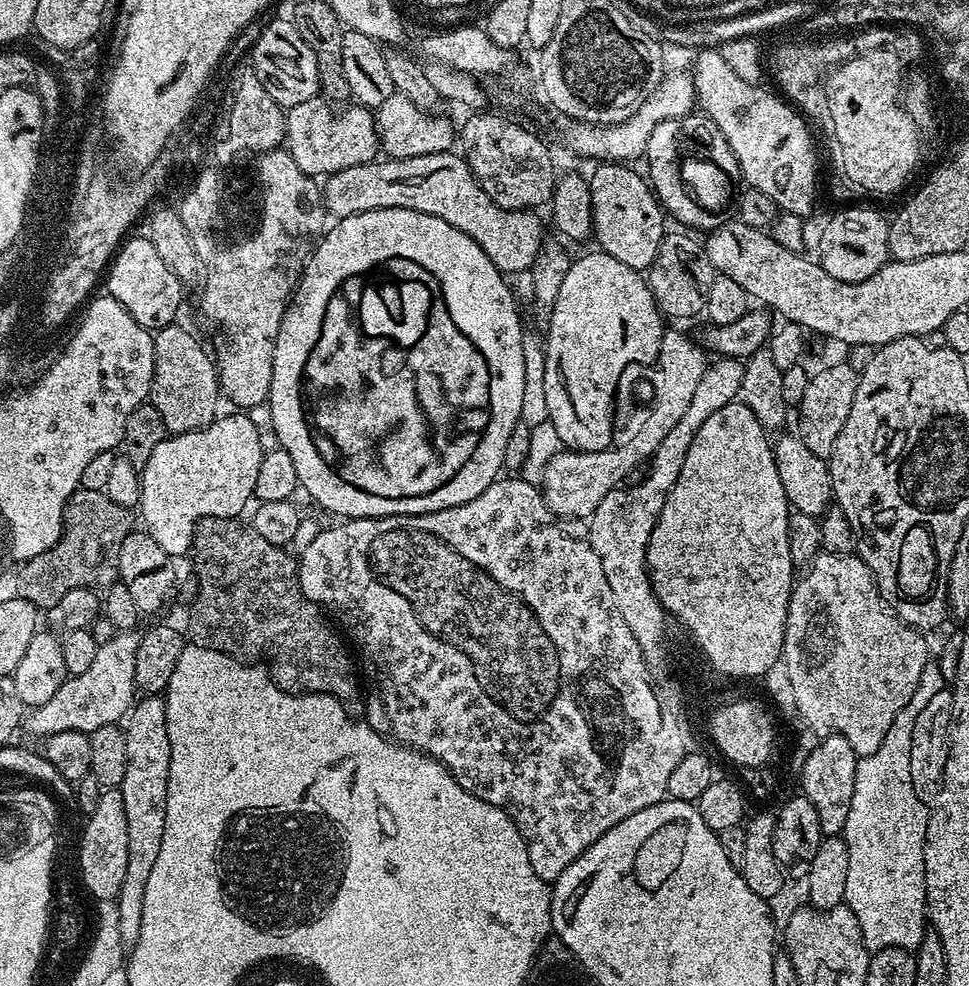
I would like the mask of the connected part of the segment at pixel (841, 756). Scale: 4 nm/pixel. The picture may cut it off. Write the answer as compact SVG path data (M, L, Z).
M828 734L814 746L813 752L798 775L799 791L818 810L820 831L824 836L838 836L843 833L846 818L850 818L850 798L854 798L854 774L858 757L854 746L846 738Z

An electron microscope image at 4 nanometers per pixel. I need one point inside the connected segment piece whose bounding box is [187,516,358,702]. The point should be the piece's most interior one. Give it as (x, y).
(249, 600)

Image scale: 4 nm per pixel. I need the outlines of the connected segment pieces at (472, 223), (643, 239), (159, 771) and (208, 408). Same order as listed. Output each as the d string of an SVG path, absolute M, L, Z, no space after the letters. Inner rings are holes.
M455 151L439 152L438 154L418 154L418 158L377 158L369 164L358 166L346 166L346 170L338 170L332 176L327 177L322 184L322 195L327 215L332 218L343 218L362 214L370 210L382 210L383 208L405 208L406 210L418 210L422 214L430 214L442 218L442 222L450 222L462 234L474 238L478 246L494 262L494 266L502 274L508 272L527 273L538 258L539 250L546 241L544 224L536 217L532 210L517 210L515 208L499 208L482 190L482 186L476 181L476 175L472 173L463 155Z
M604 162L590 175L592 190L592 231L599 251L637 270L652 267L658 246L664 240L666 213L656 199L649 181L620 162Z
M148 694L140 699L133 703L123 725L126 734L126 778L122 778L119 787L122 802L126 802L126 834L130 838L130 846L126 854L126 875L122 878L122 890L118 890L115 902L118 908L121 942L128 950L138 942L138 934L142 928L142 898L146 898L146 881L154 871L158 850L162 850L162 830L166 830L166 798L170 778L170 738L166 726L164 700L156 694Z
M183 322L155 329L154 374L150 402L162 414L165 433L193 432L217 419L216 407L222 404L220 377L213 357Z

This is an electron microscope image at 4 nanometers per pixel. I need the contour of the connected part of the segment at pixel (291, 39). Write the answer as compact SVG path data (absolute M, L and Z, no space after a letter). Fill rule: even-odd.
M291 19L272 20L261 30L260 37L252 48L250 68L262 86L266 86L266 94L270 94L270 98L274 98L274 102L278 102L285 110L298 106L298 102L320 96L318 58L314 58L314 50L306 46L302 34L298 34Z

